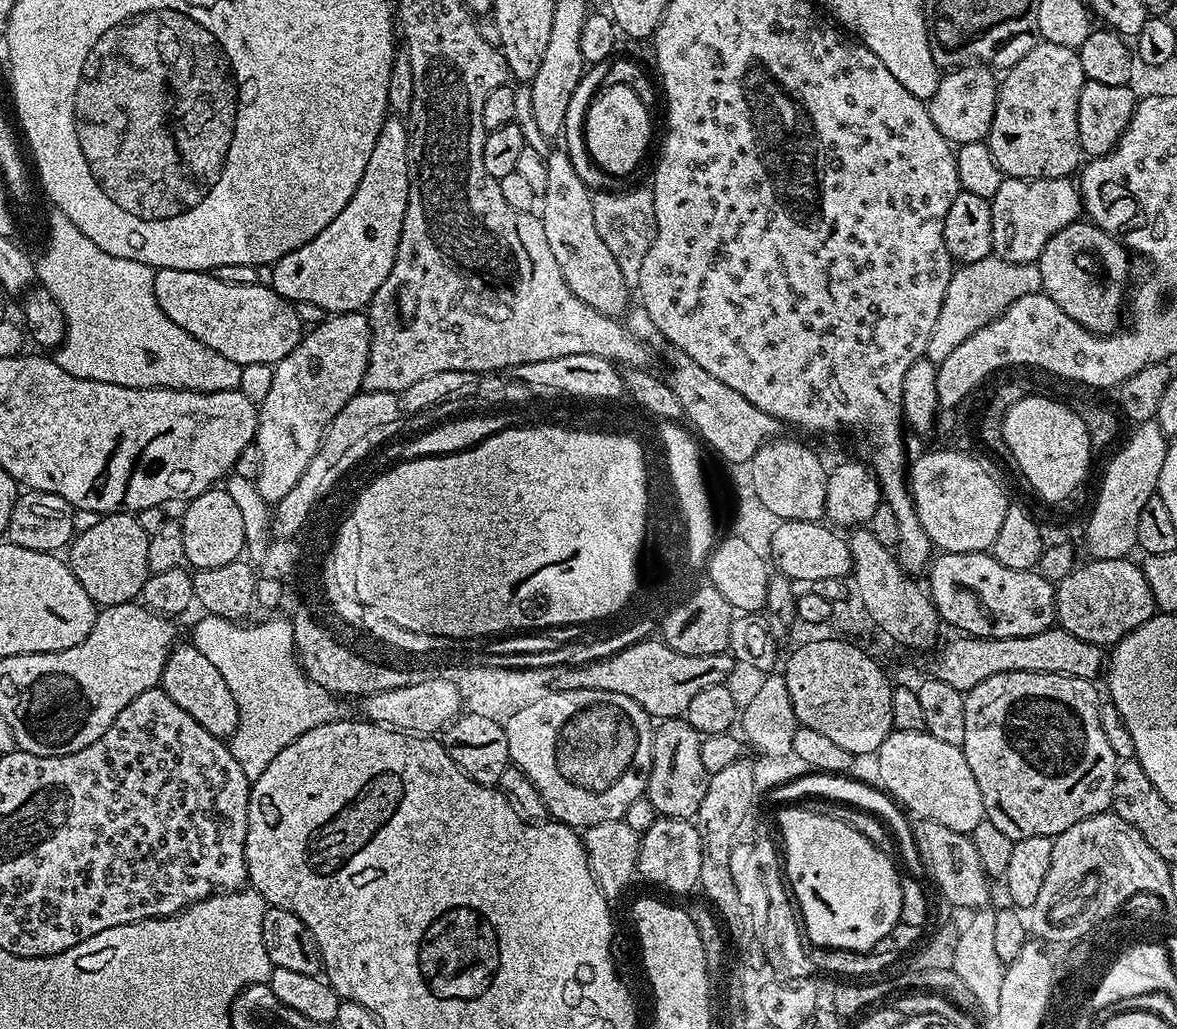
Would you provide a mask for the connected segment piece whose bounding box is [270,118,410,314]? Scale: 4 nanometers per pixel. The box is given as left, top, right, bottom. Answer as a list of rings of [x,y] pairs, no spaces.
[[[400,118],[385,120],[378,134],[378,142],[374,142],[374,154],[370,154],[370,162],[366,162],[366,174],[362,174],[362,182],[358,182],[358,190],[342,206],[338,218],[322,230],[310,242],[298,246],[290,254],[286,254],[271,265],[271,287],[279,296],[293,302],[314,302],[324,313],[358,312],[367,309],[374,298],[378,286],[386,282],[386,274],[390,274],[390,266],[394,266],[394,258],[398,254],[398,242],[402,234],[402,222],[406,218],[406,202],[410,190],[408,177],[408,133],[409,125]]]

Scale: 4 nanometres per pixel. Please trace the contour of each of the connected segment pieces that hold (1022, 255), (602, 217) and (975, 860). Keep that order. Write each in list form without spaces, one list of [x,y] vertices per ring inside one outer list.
[[[1009,176],[998,186],[998,194],[994,194],[990,203],[992,251],[1000,260],[1015,264],[1036,264],[1046,242],[1082,216],[1080,189],[1068,178],[1023,180]]]
[[[651,187],[636,188],[633,192],[619,190],[593,191],[592,202],[594,223],[598,236],[606,242],[610,254],[614,254],[614,262],[618,262],[618,270],[622,270],[622,278],[630,286],[639,285],[642,274],[642,262],[646,258],[646,250],[656,237],[656,211]]]
[[[919,818],[911,821],[914,834],[914,846],[918,846],[919,860],[922,862],[927,879],[940,887],[940,892],[956,908],[982,909],[989,903],[988,884],[990,878],[974,850],[971,835],[950,830],[950,826],[941,826],[939,822],[930,822]]]

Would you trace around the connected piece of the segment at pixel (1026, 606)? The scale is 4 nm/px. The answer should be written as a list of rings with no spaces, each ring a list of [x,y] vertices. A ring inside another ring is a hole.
[[[945,552],[937,555],[927,569],[927,591],[932,604],[945,625],[953,624],[957,633],[967,634],[981,640],[994,638],[1022,638],[1030,634],[1042,634],[1042,630],[1056,624],[1056,589],[1053,581],[1036,570],[1010,570],[1002,566],[988,552]]]

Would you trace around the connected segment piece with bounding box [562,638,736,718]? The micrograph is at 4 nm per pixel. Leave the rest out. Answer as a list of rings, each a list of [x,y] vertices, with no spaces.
[[[640,638],[604,659],[593,659],[579,666],[569,667],[563,674],[562,687],[566,690],[610,690],[614,694],[626,694],[634,698],[638,706],[653,718],[680,718],[687,713],[690,702],[702,690],[725,683],[736,666],[727,651],[718,654],[678,654],[659,639]]]

